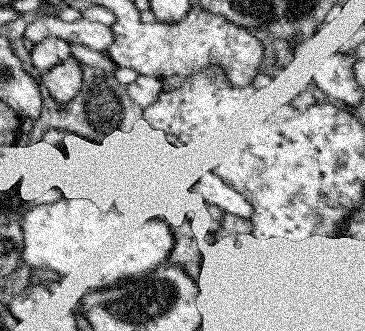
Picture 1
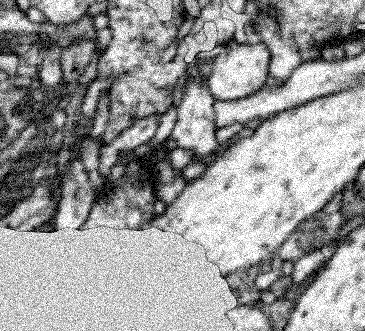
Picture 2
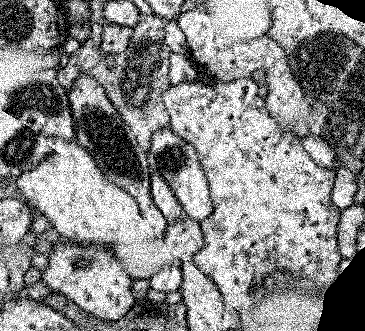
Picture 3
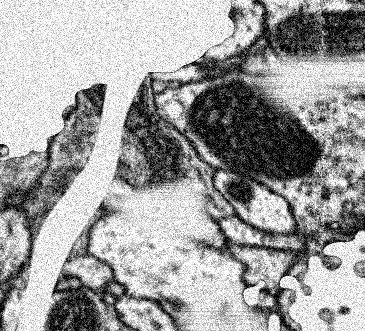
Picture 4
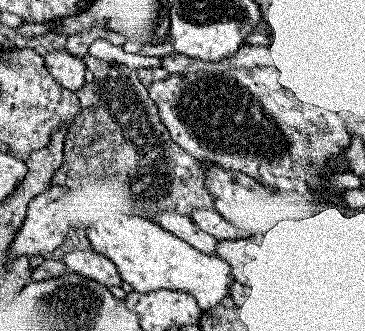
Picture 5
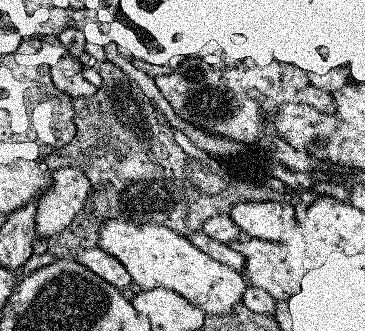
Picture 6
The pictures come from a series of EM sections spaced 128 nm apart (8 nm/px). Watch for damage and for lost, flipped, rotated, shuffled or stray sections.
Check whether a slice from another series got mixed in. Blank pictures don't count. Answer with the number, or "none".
2

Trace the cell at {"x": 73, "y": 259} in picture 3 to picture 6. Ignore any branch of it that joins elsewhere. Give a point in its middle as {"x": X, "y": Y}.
{"x": 171, "y": 315}

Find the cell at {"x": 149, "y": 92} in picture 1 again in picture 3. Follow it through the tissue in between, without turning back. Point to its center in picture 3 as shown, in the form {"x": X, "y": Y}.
{"x": 182, "y": 69}

